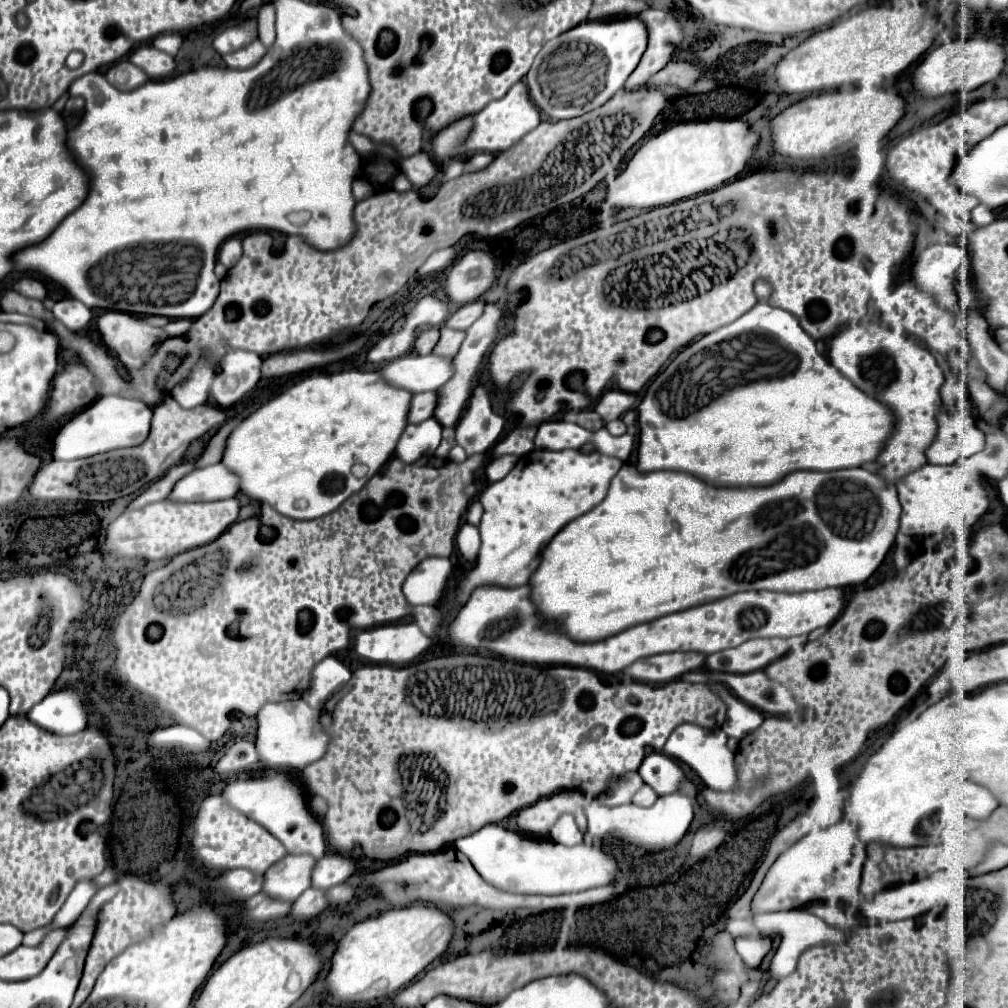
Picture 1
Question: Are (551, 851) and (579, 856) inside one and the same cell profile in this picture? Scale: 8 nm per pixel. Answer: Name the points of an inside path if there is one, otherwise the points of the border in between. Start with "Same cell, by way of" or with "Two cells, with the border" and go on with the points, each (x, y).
Same cell, by way of (563, 856)

